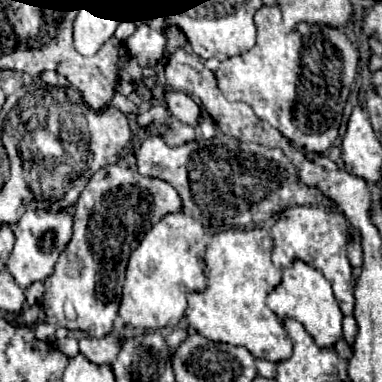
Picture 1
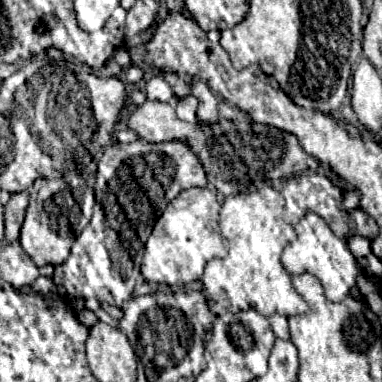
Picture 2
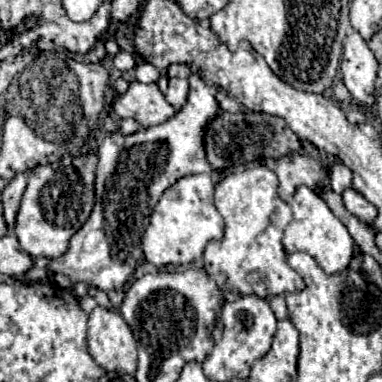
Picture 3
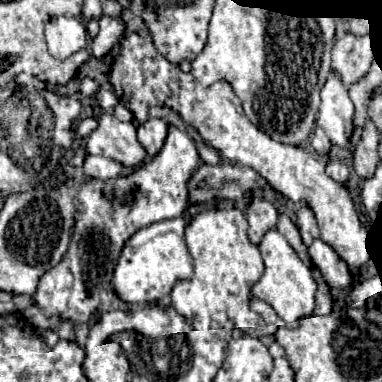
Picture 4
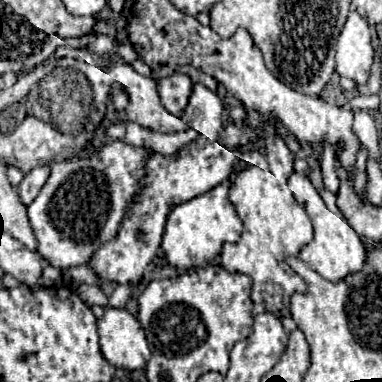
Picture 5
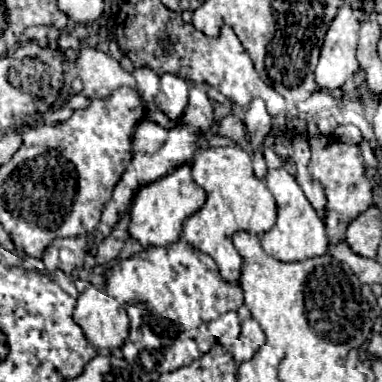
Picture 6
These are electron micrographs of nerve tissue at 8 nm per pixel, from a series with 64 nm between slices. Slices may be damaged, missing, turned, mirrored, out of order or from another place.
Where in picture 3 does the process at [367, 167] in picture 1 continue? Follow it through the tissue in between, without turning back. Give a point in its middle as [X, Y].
[359, 65]

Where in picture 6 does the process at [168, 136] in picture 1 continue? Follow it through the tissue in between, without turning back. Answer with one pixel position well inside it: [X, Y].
[174, 92]

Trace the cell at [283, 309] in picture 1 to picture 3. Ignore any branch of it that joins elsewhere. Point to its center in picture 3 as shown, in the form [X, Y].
[314, 230]

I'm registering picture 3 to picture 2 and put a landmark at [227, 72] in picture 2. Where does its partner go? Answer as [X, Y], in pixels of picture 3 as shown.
[218, 58]

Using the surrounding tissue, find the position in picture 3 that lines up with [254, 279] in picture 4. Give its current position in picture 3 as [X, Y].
[286, 229]

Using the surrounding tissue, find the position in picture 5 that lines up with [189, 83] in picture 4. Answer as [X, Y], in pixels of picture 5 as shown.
[209, 38]

